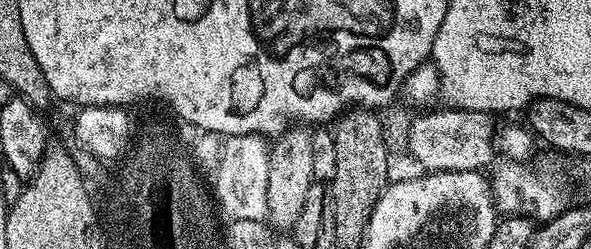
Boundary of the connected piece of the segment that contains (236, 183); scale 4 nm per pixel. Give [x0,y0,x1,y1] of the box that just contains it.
[214,134,269,221]

